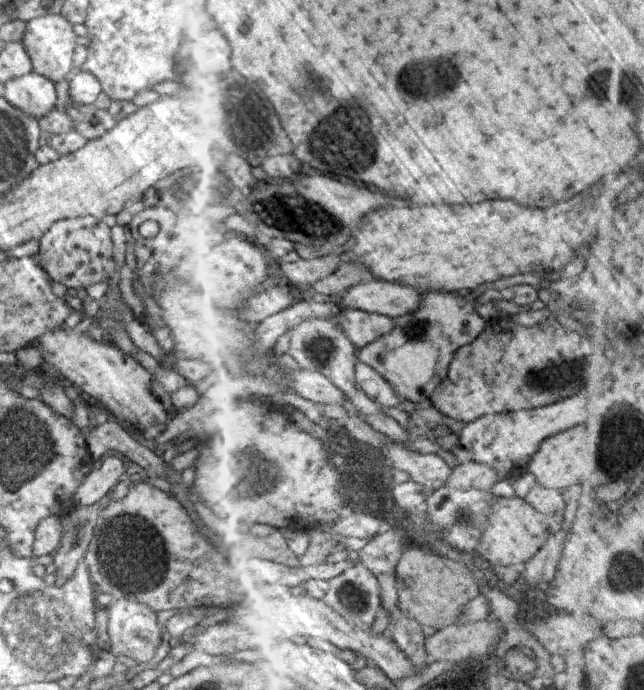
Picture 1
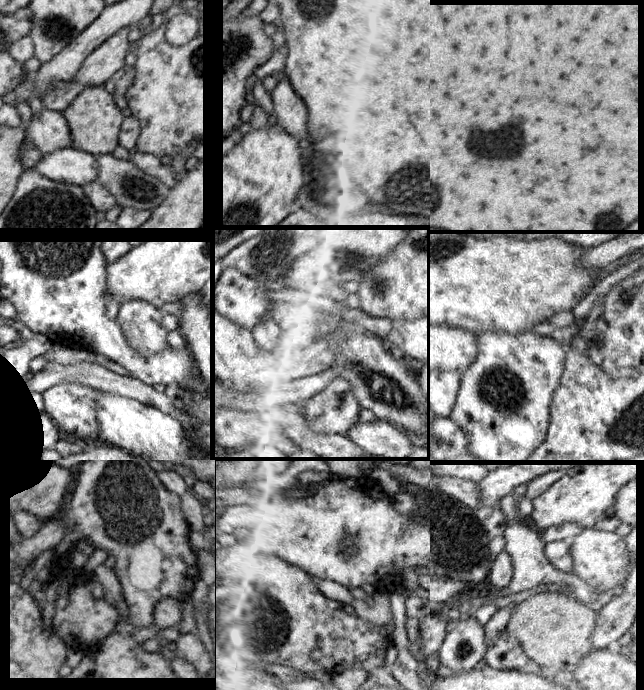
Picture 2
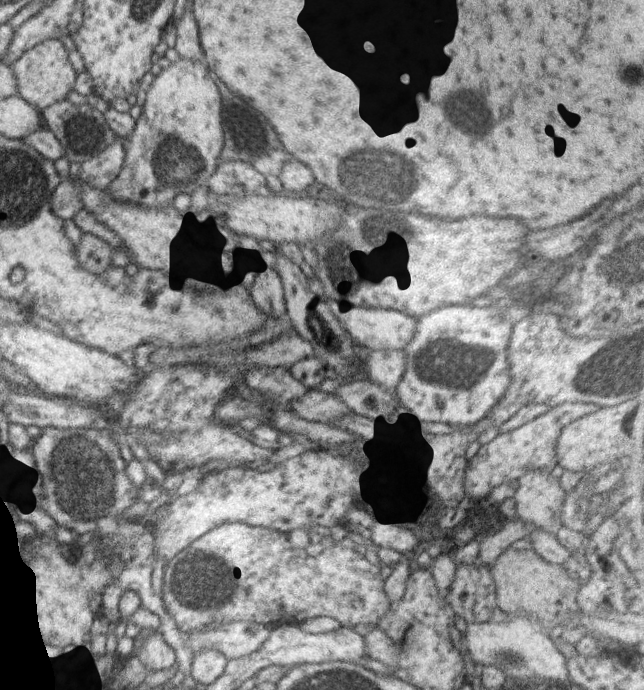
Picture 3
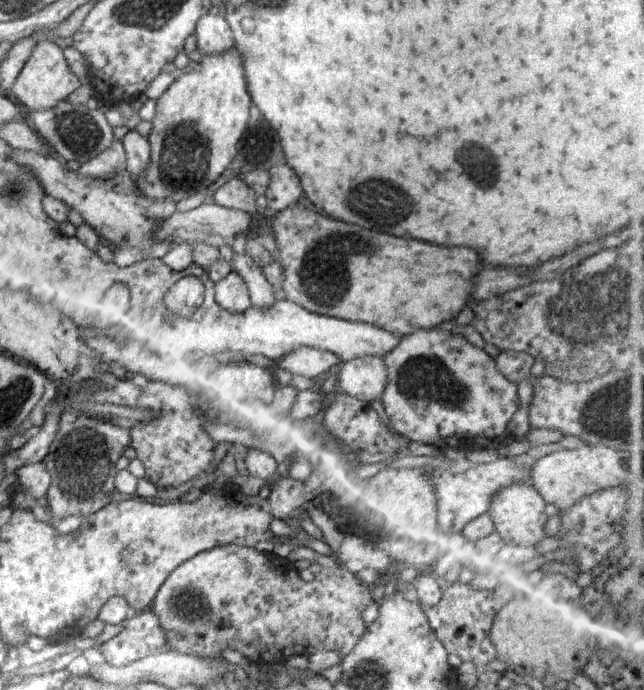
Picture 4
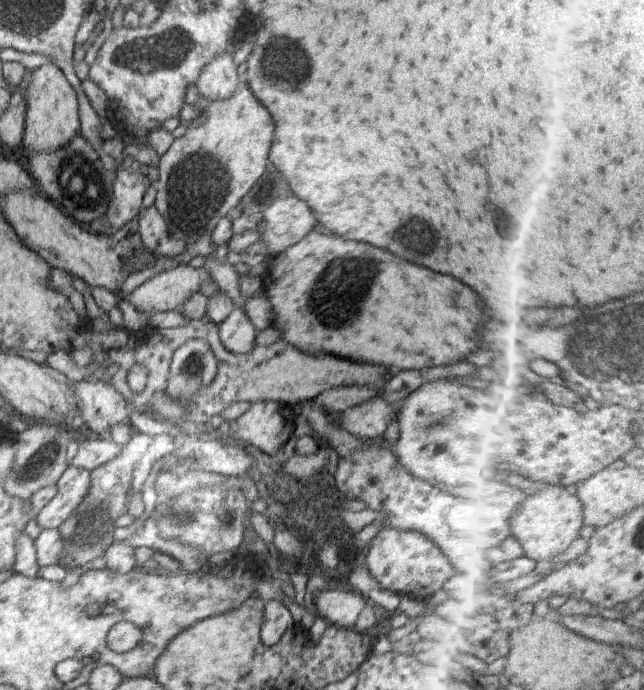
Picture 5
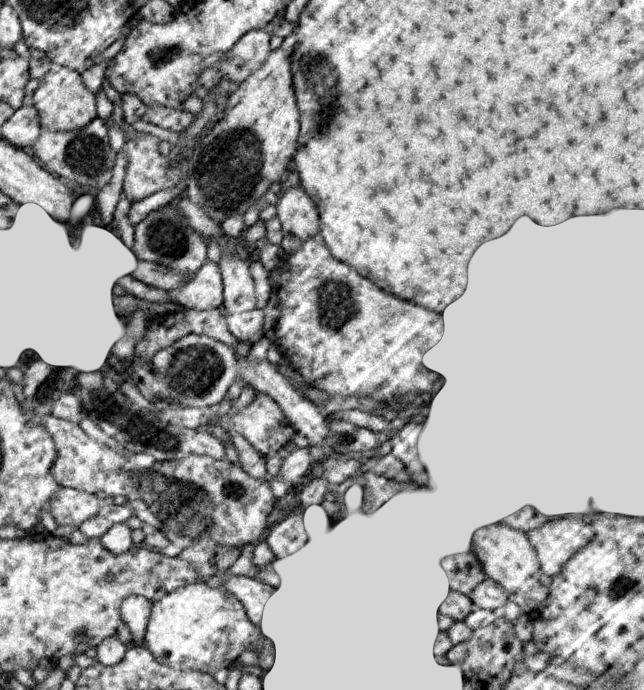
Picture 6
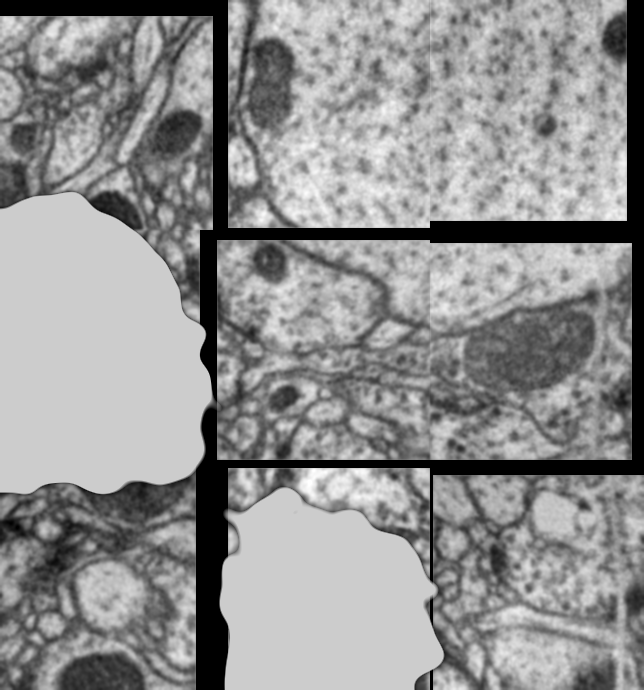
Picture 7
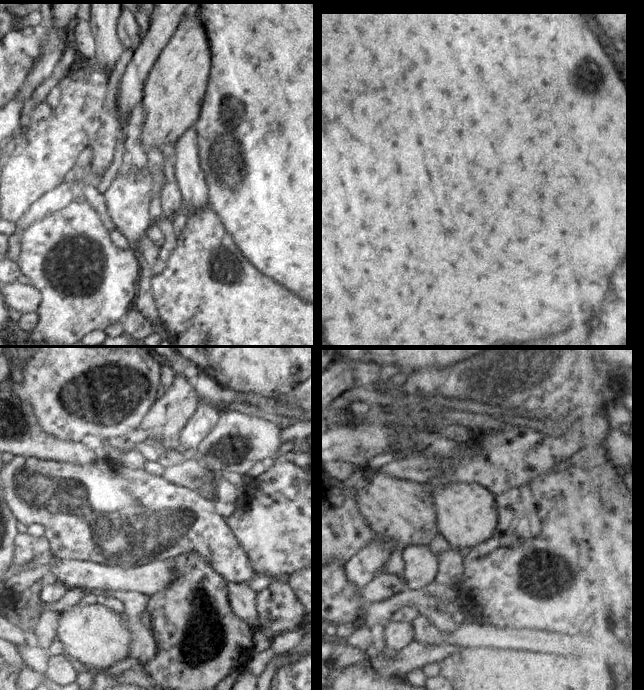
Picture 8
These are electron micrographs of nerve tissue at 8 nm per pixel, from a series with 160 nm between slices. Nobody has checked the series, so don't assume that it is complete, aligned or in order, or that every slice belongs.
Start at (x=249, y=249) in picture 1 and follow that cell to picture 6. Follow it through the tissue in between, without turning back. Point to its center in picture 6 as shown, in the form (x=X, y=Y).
(x=249, y=327)

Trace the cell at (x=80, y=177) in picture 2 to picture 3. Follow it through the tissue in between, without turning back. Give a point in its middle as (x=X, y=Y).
(x=14, y=117)

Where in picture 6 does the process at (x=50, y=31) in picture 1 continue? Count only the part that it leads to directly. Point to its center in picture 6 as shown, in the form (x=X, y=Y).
(x=64, y=104)

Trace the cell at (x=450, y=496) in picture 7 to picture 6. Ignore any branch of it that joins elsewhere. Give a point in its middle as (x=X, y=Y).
(x=506, y=555)

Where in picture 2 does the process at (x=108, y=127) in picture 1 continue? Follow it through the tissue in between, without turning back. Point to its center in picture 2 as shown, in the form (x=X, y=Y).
(x=135, y=190)

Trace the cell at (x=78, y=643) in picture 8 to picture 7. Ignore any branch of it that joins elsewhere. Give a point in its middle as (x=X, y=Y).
(x=109, y=597)

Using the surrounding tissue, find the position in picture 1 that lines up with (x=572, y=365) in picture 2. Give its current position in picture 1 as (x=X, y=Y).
(x=485, y=325)

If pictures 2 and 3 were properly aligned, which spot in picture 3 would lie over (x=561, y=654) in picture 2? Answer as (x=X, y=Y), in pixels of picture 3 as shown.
(x=524, y=605)

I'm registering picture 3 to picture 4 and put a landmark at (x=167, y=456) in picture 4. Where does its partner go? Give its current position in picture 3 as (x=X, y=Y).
(x=172, y=448)

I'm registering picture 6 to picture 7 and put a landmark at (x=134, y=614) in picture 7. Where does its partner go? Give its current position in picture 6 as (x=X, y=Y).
(x=197, y=638)

